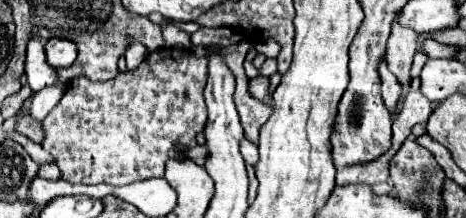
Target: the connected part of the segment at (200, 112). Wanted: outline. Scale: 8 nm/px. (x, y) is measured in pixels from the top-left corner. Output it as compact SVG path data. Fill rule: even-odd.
M157 49L149 53L143 63L131 73L119 73L113 81L93 83L85 77L73 79L57 103L57 107L43 119L43 149L53 155L61 169L61 179L69 183L109 183L129 185L133 181L163 177L165 161L179 157L175 143L195 147L195 135L203 131L207 121L207 107L203 101L203 87L207 81L207 57L195 57L185 49Z

